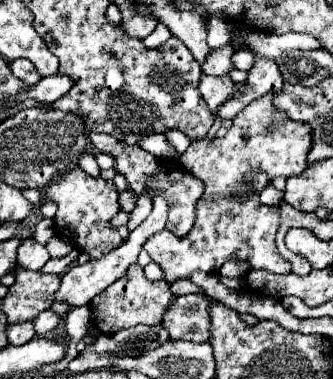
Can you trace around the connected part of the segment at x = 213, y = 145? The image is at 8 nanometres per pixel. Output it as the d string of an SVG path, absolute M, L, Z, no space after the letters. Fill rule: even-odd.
M265 95L245 107L233 119L225 137L191 141L189 149L181 155L183 167L205 183L201 199L209 201L217 193L247 199L247 195L251 195L251 187L245 181L247 173L265 173L271 181L275 177L289 177L307 169L305 157L311 149L309 125L289 121L283 113L273 109L271 99L273 95Z

